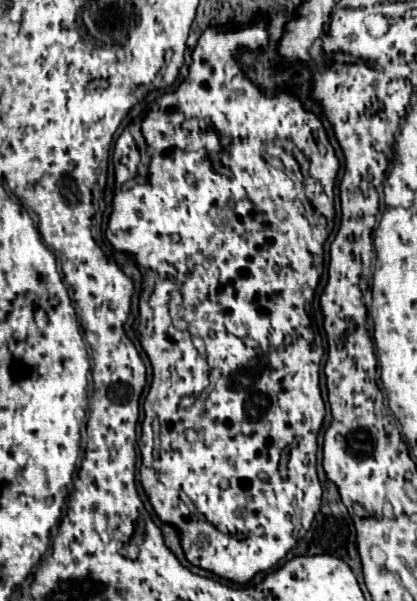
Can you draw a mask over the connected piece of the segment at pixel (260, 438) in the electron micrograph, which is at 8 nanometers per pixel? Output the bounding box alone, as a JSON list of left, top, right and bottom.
[105,22,339,584]

